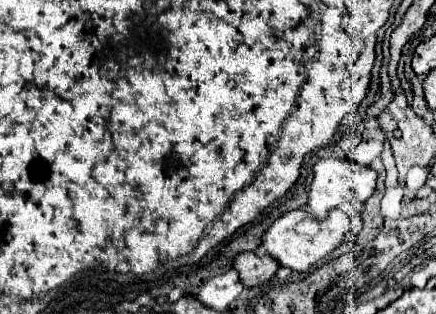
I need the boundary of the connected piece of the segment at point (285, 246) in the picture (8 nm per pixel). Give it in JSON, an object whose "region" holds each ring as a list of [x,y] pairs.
{"region":[[[291,210],[269,226],[269,230],[263,234],[261,246],[267,250],[269,256],[273,256],[279,262],[279,266],[285,266],[293,272],[307,272],[321,258],[331,254],[345,240],[347,232],[349,216],[341,210],[331,210],[325,220],[317,220],[303,210]]]}

